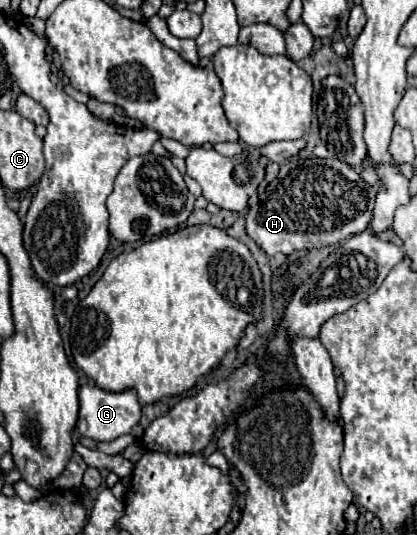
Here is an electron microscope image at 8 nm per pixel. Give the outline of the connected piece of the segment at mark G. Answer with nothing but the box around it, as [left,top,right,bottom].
[77,384,141,442]

